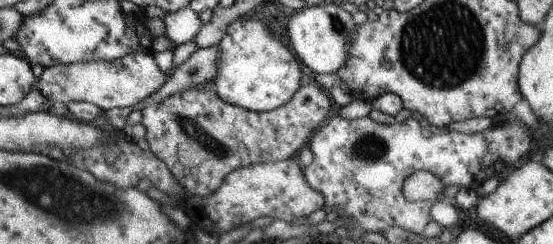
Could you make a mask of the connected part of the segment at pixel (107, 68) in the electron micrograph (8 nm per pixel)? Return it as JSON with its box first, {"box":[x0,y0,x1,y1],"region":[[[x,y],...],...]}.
{"box":[34,52,166,112],"region":[[[137,52],[109,61],[84,61],[55,64],[43,69],[34,86],[51,105],[55,102],[89,102],[103,112],[113,107],[137,108],[138,103],[158,90],[166,80],[159,71],[152,53]]]}

